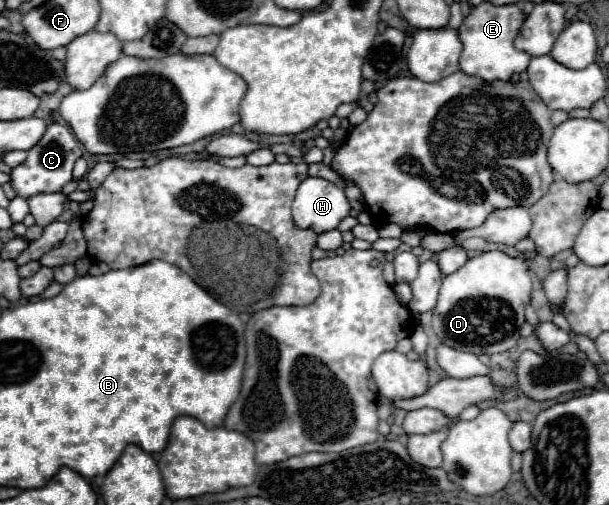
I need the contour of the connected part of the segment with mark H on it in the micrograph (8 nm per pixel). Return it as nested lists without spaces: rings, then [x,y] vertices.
[[[308,176],[292,202],[294,224],[302,230],[310,228],[316,234],[338,228],[340,220],[350,212],[350,202],[342,188],[324,178]]]

